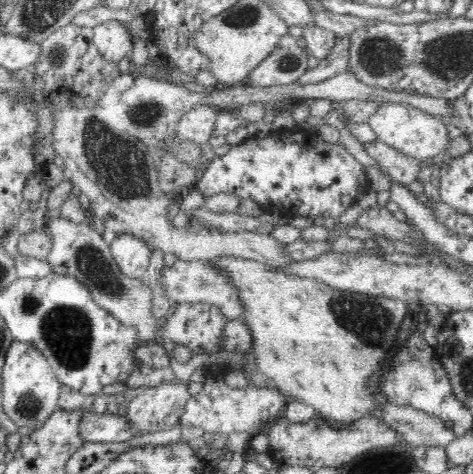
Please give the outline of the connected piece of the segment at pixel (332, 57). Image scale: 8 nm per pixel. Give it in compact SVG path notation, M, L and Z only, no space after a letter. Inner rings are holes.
M344 35L338 38L334 48L331 48L330 54L324 60L314 62L312 67L304 72L296 82L300 83L300 85L315 85L320 81L332 78L348 70L350 40L350 35Z

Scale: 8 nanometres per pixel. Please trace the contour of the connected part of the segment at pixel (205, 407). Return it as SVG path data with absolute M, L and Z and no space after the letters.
M208 378L205 379L202 390L188 399L176 432L178 429L191 430L195 427L212 432L216 436L237 431L238 433L247 432L250 437L253 437L261 432L262 421L282 412L282 408L288 401L289 399L282 395L277 387L265 381L248 383L244 387L233 387L224 379Z

